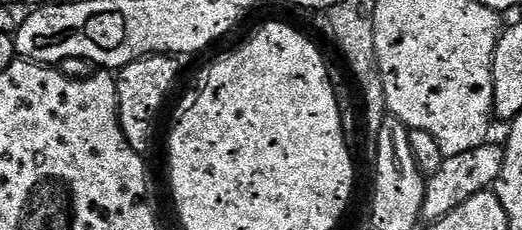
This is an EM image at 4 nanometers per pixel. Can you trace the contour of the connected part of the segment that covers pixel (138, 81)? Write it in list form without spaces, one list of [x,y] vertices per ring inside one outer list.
[[[170,55],[144,56],[116,73],[117,121],[121,124],[125,140],[136,152],[148,153],[148,148],[153,144],[153,123],[177,80],[177,64],[178,61]]]

